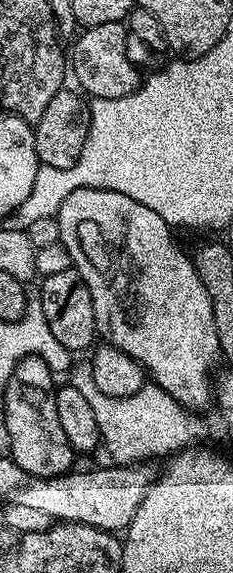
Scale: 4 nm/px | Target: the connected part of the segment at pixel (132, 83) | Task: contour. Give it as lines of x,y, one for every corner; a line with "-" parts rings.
124,21
98,23
98,27
87,27
76,39
72,45
72,53
70,49
70,73
71,76
72,73
76,76
77,83
81,85
79,88
89,98
122,99
140,86
142,73
136,70
135,63
128,58
130,38

